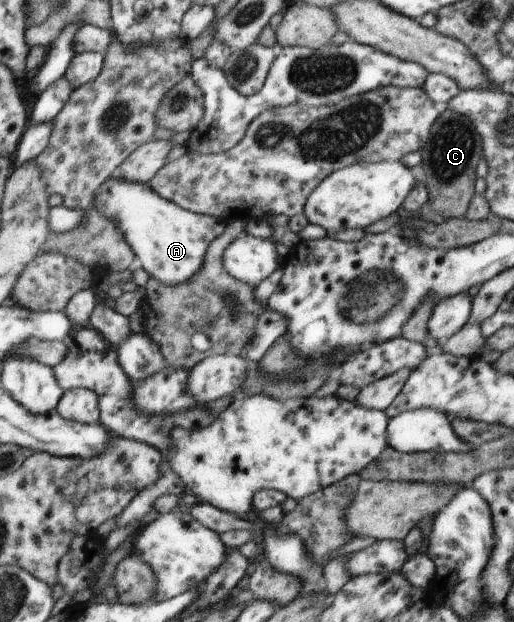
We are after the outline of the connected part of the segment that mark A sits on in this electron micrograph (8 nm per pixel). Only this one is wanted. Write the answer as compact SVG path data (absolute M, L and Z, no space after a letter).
M115 175L97 188L92 207L115 222L115 228L125 236L127 246L134 252L136 264L165 286L191 280L201 270L207 247L227 225L227 221L195 214L161 198L149 184L121 182Z

